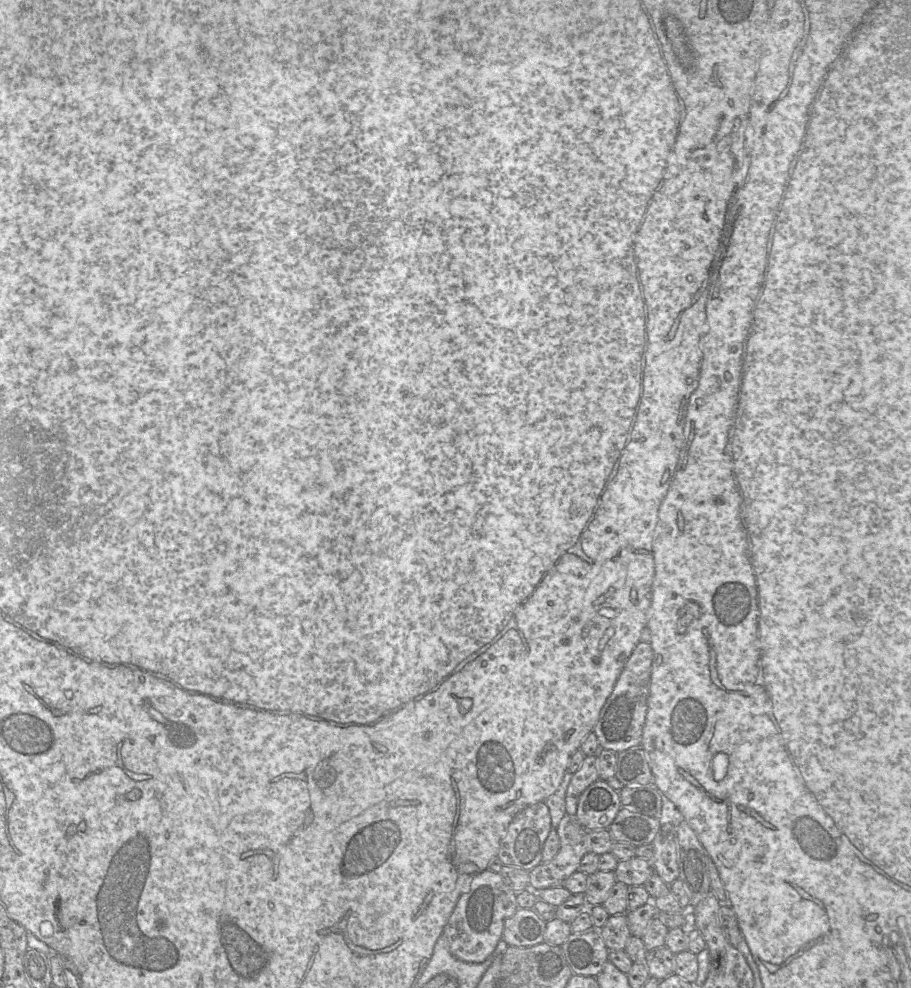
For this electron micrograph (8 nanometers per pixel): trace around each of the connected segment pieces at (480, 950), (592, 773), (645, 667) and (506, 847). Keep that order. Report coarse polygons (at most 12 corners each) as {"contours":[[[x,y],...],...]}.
{"contours":[[[499,872],[475,876],[442,933],[462,961],[483,962],[519,909]],[[586,756],[566,791],[566,814],[574,815],[581,794],[599,779],[597,756]],[[638,642],[593,732],[602,749],[642,746],[653,649]],[[546,803],[509,824],[497,857],[532,870],[551,829]]]}

